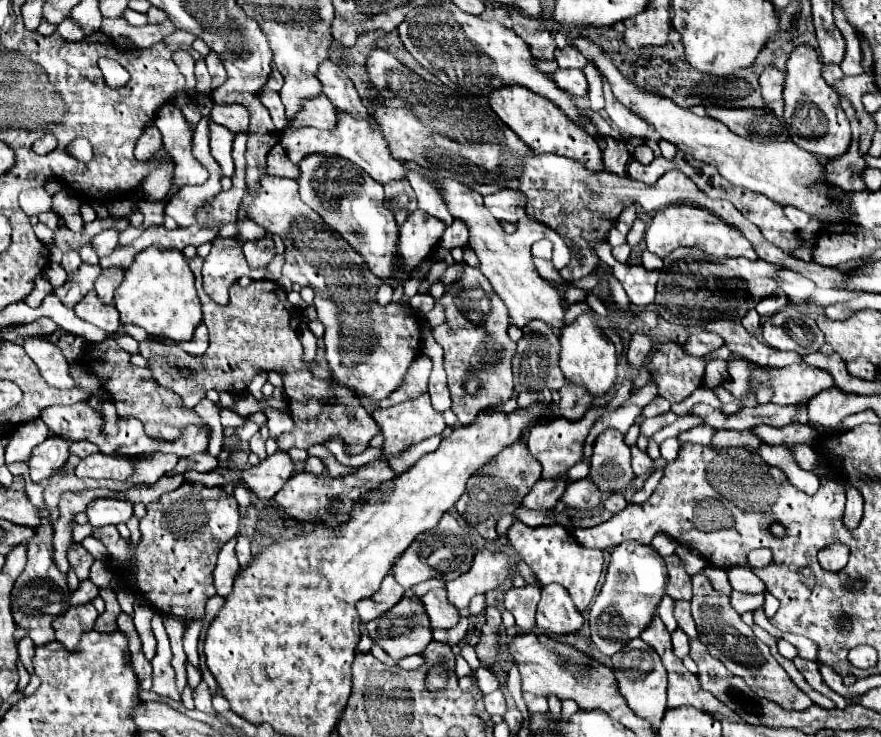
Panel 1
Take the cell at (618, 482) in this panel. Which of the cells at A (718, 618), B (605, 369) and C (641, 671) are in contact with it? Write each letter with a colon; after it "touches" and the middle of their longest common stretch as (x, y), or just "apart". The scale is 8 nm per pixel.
A: apart
B: apart
C: apart

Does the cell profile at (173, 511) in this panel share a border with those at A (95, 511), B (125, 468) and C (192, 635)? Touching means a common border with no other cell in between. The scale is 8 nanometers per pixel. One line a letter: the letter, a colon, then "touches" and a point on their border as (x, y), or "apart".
A: touches (104, 525)
B: apart
C: touches (193, 621)

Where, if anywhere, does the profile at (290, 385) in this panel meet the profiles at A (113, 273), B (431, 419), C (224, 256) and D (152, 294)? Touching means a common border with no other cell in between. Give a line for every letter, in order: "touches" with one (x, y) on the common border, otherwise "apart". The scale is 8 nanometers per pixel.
A: apart
B: touches (375, 421)
C: touches (208, 294)
D: touches (195, 288)

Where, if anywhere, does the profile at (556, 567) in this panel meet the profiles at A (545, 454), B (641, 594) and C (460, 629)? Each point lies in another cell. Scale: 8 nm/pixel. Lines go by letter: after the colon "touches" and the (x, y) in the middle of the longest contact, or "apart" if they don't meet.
A: apart
B: touches (591, 601)
C: apart

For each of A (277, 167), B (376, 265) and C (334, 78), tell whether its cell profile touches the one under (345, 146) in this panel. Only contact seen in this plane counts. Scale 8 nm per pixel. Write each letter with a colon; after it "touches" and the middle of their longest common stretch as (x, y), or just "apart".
A: touches (285, 154)
B: touches (347, 160)
C: touches (353, 114)

